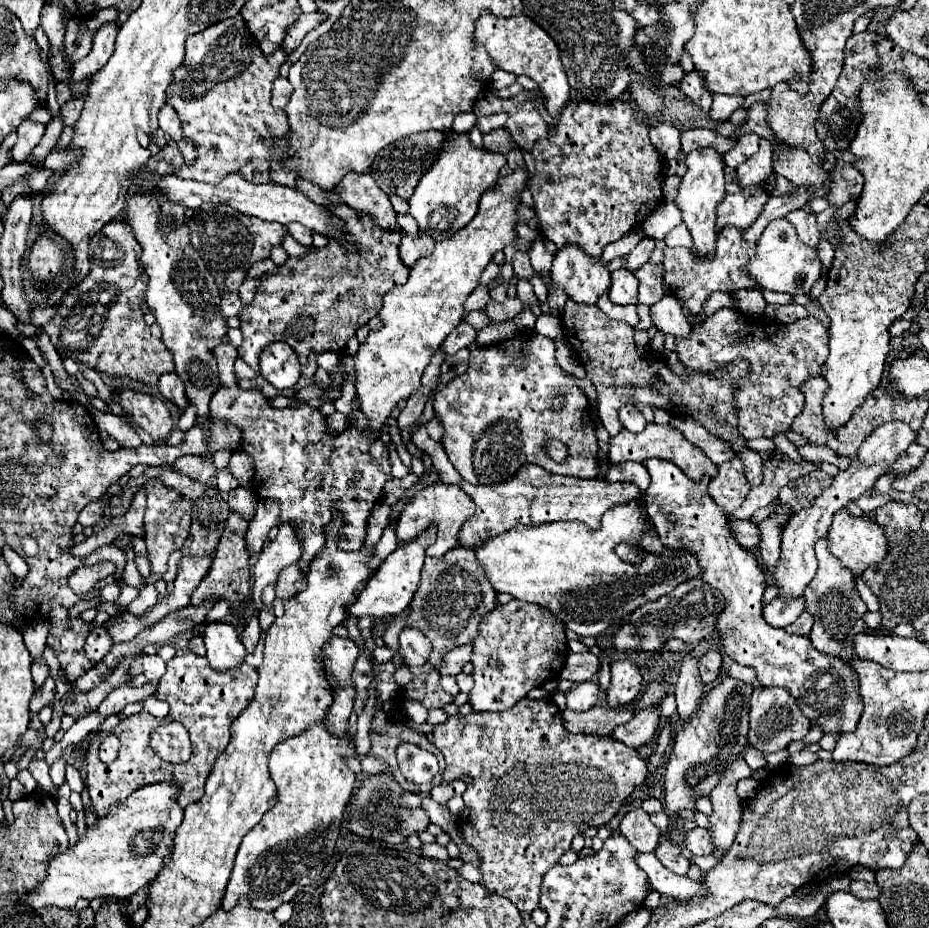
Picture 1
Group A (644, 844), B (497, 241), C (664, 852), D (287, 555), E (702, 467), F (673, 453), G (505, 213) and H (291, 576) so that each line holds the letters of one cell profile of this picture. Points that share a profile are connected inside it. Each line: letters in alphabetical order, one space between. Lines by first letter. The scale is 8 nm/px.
A
B G
C
D
E F
H

